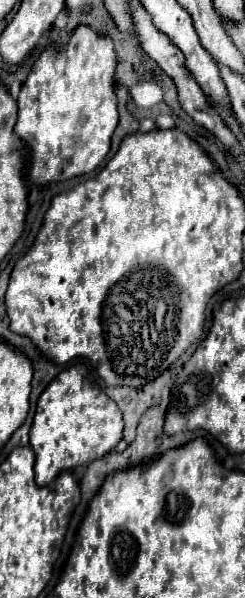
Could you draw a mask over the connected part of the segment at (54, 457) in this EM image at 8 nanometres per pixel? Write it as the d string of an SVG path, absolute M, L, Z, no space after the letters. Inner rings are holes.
M84 365L62 371L38 399L30 429L30 445L36 453L36 483L50 485L62 471L104 457L122 439L122 413L118 405L98 387Z

